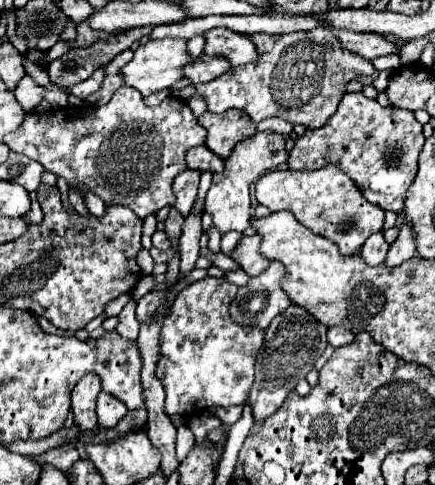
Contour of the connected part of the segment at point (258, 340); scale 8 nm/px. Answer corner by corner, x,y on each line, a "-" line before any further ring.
206,275
184,287
162,323
162,359
158,361
158,379
166,391
166,415
198,413
210,407
244,405
254,381
254,363
262,347
264,331
258,327
236,325
228,315
228,305
238,287
226,279

